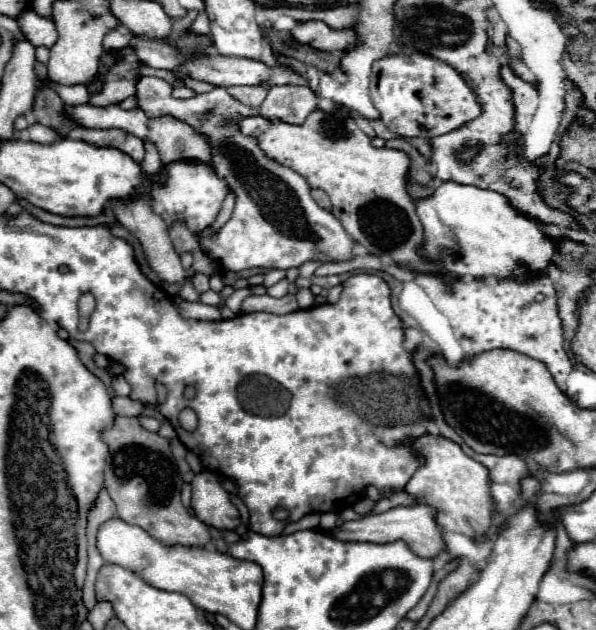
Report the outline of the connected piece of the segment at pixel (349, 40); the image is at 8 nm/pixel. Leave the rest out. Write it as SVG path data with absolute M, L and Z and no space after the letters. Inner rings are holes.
M306 21L292 29L292 35L300 43L308 43L318 51L344 51L358 43L358 33L350 29L330 29L322 21Z

